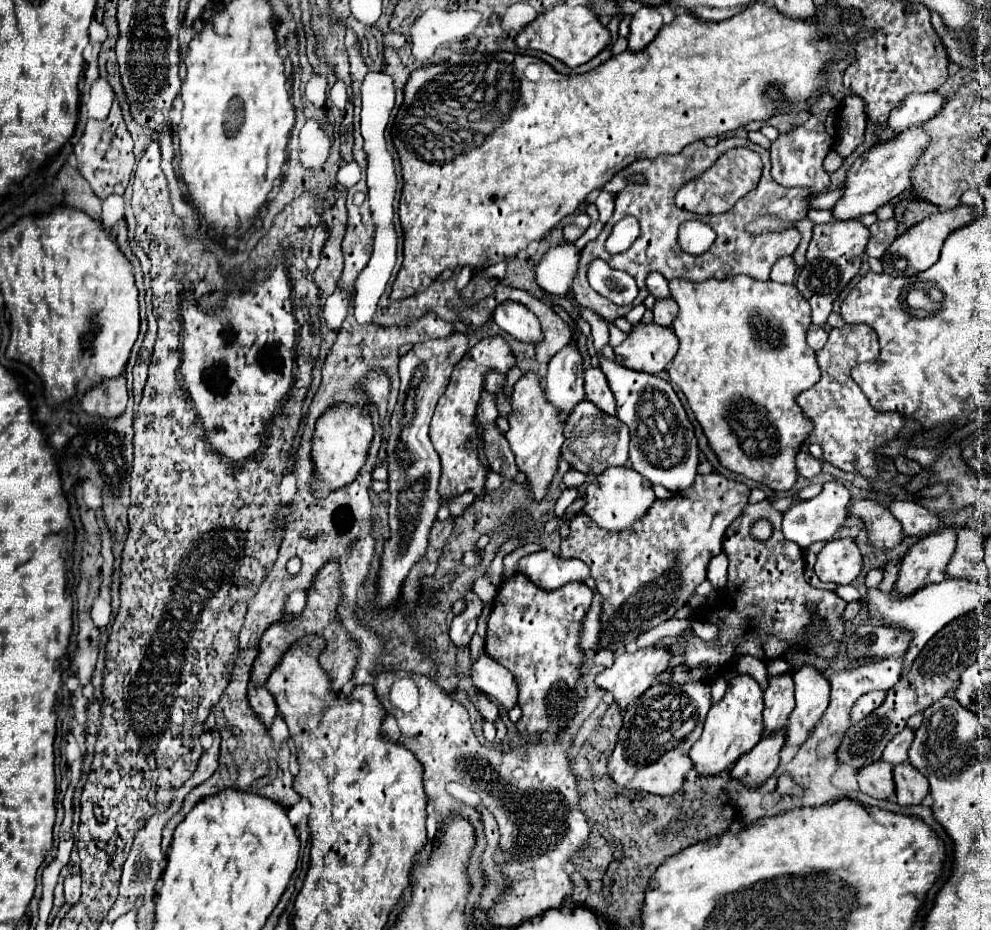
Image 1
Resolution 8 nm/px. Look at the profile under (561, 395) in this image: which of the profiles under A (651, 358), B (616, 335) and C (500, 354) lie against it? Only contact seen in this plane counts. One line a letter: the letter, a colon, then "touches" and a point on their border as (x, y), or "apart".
A: apart
B: apart
C: apart

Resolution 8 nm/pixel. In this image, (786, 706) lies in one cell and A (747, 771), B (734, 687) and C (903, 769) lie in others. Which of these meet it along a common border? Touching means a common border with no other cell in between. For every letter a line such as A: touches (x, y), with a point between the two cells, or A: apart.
A: touches (775, 730)
B: touches (762, 711)
C: apart

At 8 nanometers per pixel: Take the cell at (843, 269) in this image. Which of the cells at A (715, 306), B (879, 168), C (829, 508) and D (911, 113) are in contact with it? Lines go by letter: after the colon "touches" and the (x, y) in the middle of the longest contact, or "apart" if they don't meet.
A: touches (806, 300)
B: touches (847, 219)
C: apart
D: apart

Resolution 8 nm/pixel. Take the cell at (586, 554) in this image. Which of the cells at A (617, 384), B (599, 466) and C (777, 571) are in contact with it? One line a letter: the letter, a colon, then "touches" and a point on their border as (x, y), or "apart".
A: touches (688, 487)
B: apart
C: touches (730, 525)

